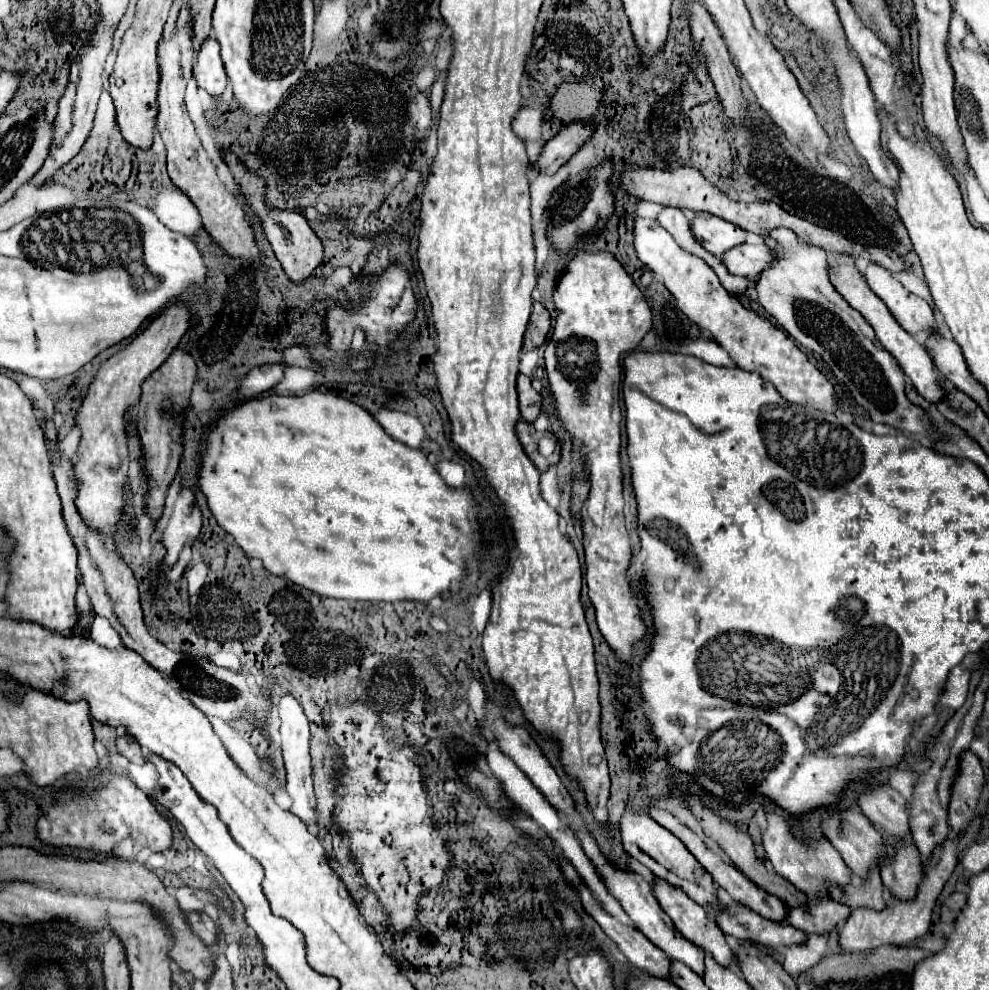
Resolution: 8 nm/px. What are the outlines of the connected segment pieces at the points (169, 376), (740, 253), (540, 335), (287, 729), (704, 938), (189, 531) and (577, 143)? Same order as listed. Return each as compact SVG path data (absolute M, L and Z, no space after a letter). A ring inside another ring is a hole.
M176 348L168 360L156 370L152 372L144 384L142 384L142 396L140 396L140 406L138 406L138 434L140 434L140 442L142 442L142 448L144 452L148 452L150 460L146 458L146 474L152 476L158 484L156 490L150 490L148 492L148 504L146 504L146 510L148 510L148 516L156 522L162 514L162 506L164 506L164 498L166 498L166 492L168 492L168 486L170 482L174 480L176 476L176 470L178 470L178 462L180 462L180 454L182 454L182 442L180 442L180 418L164 418L162 416L162 410L166 404L170 404L176 414L182 412L182 408L188 406L188 400L190 400L190 390L192 390L192 382L196 378L196 362L194 358Z
M740 244L722 256L726 270L730 274L744 276L744 278L750 278L750 276L756 278L756 274L760 274L770 260L772 260L772 252L766 244L760 244L760 246Z
M534 302L532 316L530 316L530 322L528 322L528 328L526 328L526 334L524 334L522 350L528 352L528 350L542 346L548 330L550 330L550 314L540 302Z
M284 694L278 704L280 712L280 736L282 736L282 754L284 754L284 766L286 766L286 792L292 798L290 812L298 814L298 818L316 832L318 828L318 816L316 816L316 796L312 786L312 766L310 766L310 754L308 754L308 718L300 706L300 702L292 694Z
M658 878L656 882L652 882L652 890L654 890L656 900L660 902L662 910L672 918L676 930L678 930L684 938L688 938L692 944L708 950L720 966L730 966L730 964L736 962L734 952L730 950L730 946L728 946L726 940L724 940L724 932L722 932L722 930L718 928L718 924L706 914L706 910L704 910L702 906L696 906L696 902L692 902L692 898L688 898L688 894L684 894L680 888L676 888L676 886L672 886L670 882L664 882L664 880L660 880L660 878Z
M182 488L176 500L170 524L162 534L162 544L166 548L166 556L162 558L164 570L176 564L186 544L194 544L194 540L200 534L200 528L202 528L202 516L200 516L200 510L194 506L194 494Z
M568 124L558 136L546 142L538 160L530 164L530 170L538 170L540 174L554 174L568 158L584 144L584 140L592 134L590 124Z

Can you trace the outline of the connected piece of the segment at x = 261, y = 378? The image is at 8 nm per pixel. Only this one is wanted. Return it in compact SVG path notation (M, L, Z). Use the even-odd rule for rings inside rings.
M282 364L256 366L240 382L240 398L256 398L256 396L272 390L282 378L284 378L284 366Z

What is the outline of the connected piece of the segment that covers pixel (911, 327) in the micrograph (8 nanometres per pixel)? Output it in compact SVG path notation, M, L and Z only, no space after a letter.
M868 264L868 268L864 270L864 278L872 292L888 306L890 314L906 332L930 334L932 330L936 330L930 304L908 292L886 268L878 264Z

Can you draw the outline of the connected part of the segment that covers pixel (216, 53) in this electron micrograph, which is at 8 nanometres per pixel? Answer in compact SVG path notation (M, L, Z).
M206 38L196 52L194 78L200 88L212 96L220 96L226 88L226 72L220 60L220 46L216 40Z

